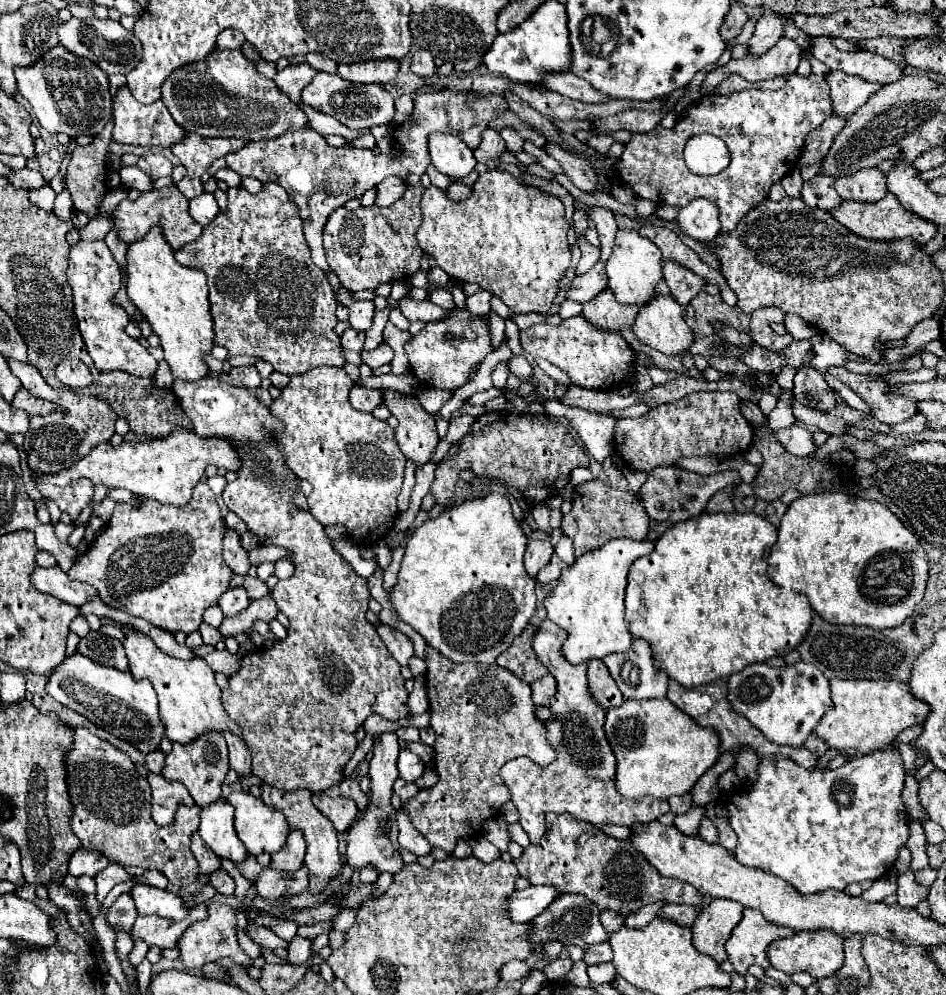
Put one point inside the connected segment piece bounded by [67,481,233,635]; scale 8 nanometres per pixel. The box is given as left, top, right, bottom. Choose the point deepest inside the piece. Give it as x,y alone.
162,563

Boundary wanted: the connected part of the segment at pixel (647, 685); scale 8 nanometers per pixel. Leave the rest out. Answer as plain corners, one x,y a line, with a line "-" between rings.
635,639
629,651
607,655
603,663
625,699
665,697
669,677
655,671
649,643

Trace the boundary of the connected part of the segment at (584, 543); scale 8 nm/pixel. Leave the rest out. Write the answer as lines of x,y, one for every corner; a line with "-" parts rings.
593,479
589,483
581,483
573,491
573,509
563,515
561,531
565,537
573,541
575,557
581,557
593,549
599,549
609,539
623,537
633,541
643,541
649,531
649,517
641,507
641,501
637,495
629,491
617,491
605,485
599,479

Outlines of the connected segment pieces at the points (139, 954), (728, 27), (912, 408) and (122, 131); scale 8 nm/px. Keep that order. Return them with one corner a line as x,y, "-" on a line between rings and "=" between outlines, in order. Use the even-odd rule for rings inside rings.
135,937
135,947
133,947
133,953
129,955
129,965
137,967
137,965
145,959
147,951
149,951
149,945
147,945
143,939
137,939
137,937
=
731,5
731,9
725,15
725,23
721,23
721,37
723,37
723,41
725,43
733,41
741,33
743,25
747,23
747,19
749,17
741,9
741,5
=
829,367
827,373
845,385
849,385
873,409
873,417
877,421
895,425
895,423
903,423
911,419
917,413
917,403
913,399
899,397
899,395
887,395
889,385
879,377
855,375
855,373
849,373
845,367
=
121,87
117,91
115,103
113,103
113,117
115,117
115,129
113,129
113,141
125,143
125,145
139,145
139,147
171,147
173,143
181,141
185,131
173,121
171,113
167,111
163,101
141,105
137,99
133,99
131,91
127,87

